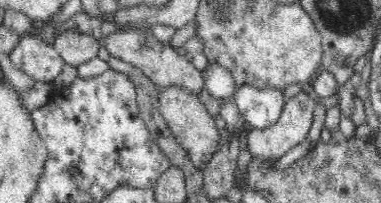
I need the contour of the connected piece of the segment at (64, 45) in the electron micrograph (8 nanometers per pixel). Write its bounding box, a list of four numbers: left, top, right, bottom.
[54,30,102,68]

